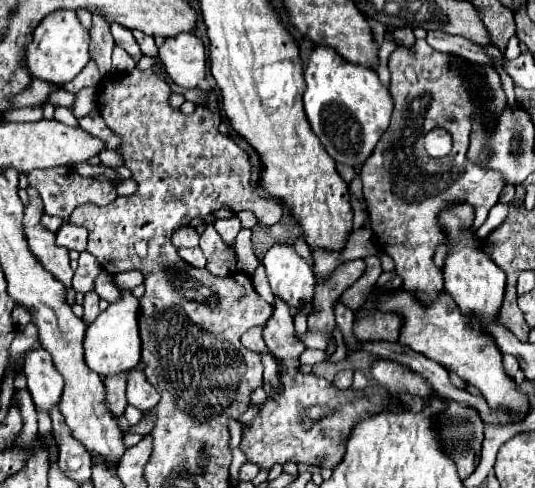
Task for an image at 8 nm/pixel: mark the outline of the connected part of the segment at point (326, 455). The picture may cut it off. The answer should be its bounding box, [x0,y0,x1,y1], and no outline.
[239,301,427,471]

